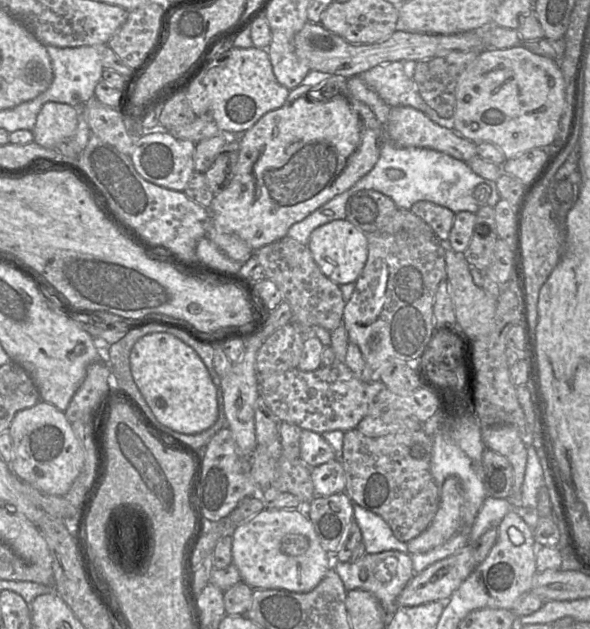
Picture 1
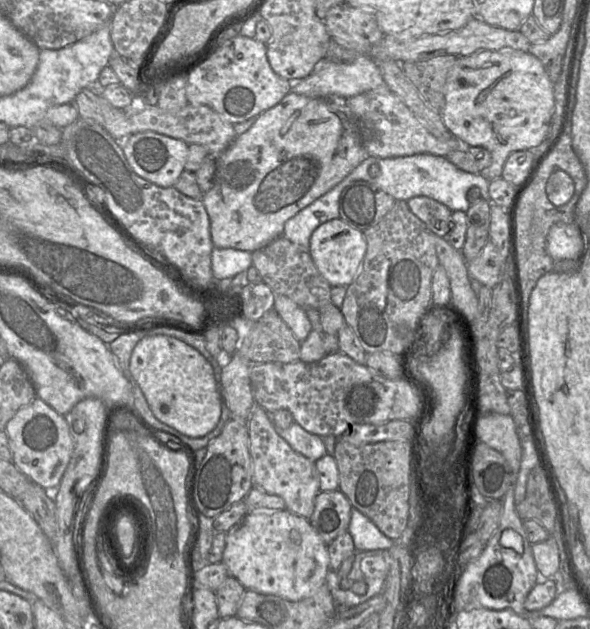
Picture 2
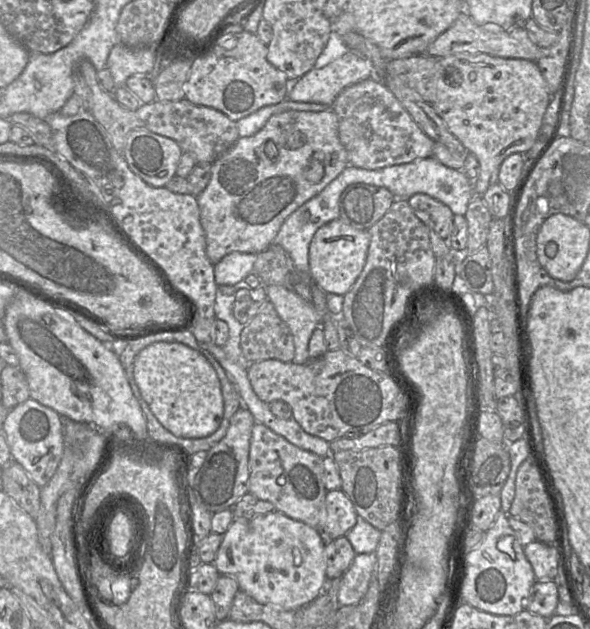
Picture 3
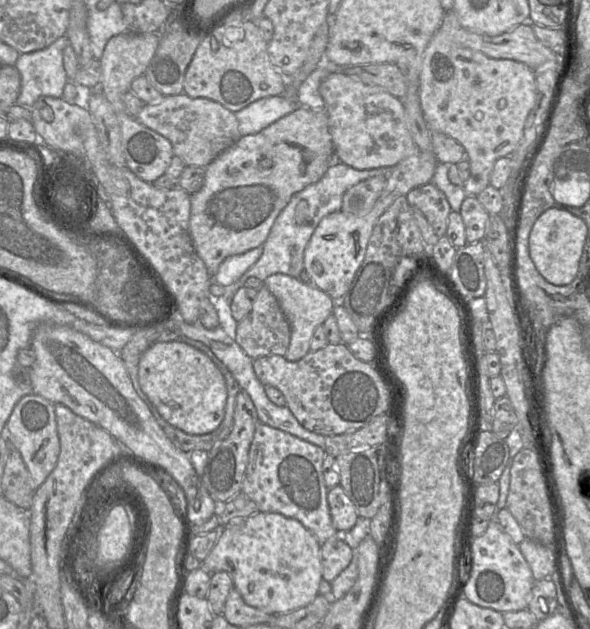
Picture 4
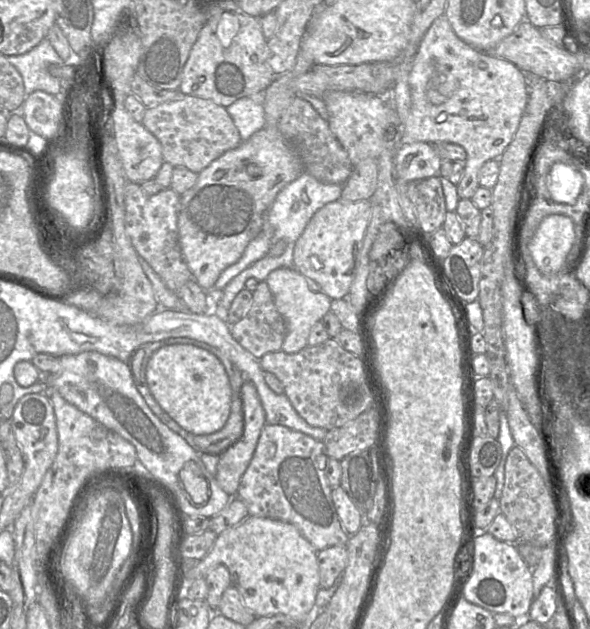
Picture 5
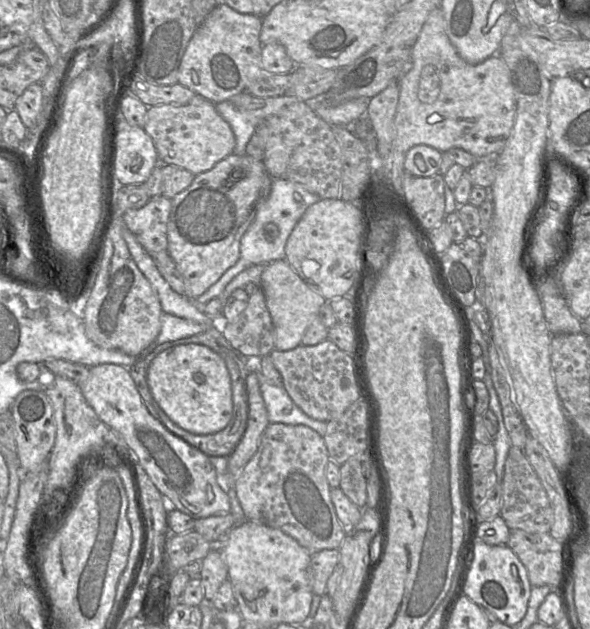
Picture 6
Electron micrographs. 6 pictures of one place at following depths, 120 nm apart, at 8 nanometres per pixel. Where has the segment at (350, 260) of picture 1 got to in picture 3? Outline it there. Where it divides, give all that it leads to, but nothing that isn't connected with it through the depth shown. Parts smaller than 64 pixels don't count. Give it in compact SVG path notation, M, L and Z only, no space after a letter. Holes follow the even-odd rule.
M340 218L321 226L309 245L309 269L313 282L326 293L346 294L365 265L369 243L368 230L353 228Z

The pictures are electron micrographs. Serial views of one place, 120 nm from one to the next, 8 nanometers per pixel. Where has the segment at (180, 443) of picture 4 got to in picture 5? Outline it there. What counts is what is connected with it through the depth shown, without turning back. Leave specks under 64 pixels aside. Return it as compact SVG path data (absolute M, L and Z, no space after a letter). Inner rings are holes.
M232 396L230 415L224 427L212 434L195 435L184 429L179 432L170 427L166 418L170 416L165 412L163 423L173 432L181 436L197 453L220 455L227 448L240 439L243 433L244 415L240 397Z

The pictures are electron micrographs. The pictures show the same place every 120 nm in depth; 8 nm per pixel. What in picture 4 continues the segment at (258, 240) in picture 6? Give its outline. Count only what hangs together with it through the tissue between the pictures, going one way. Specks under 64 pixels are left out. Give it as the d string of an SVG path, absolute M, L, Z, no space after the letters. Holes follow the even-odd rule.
M334 161L325 174L315 183L295 193L275 219L263 245L242 254L226 257L213 277L215 283L226 290L243 287L249 277L261 281L273 274L282 273L298 278L304 272L304 250L318 223L326 215L341 210L343 194L360 181L375 176L387 178L391 168L357 170L339 161Z

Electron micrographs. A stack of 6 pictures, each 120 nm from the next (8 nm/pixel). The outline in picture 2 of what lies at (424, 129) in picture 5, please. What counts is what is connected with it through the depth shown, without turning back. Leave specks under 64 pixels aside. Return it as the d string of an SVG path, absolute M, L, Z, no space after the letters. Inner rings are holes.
M481 50L469 56L458 56L447 75L445 101L441 117L452 136L463 146L484 147L490 152L491 164L480 172L489 181L501 177L512 152L536 149L547 138L555 105L553 83L543 64L534 55L520 50Z

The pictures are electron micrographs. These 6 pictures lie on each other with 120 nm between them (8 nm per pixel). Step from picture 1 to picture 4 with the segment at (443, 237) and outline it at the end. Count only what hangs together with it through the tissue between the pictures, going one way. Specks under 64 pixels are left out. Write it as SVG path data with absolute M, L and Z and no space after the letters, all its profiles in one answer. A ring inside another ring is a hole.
M433 182L412 189L406 198L425 216L438 238L446 235L448 216L452 210L444 193Z

